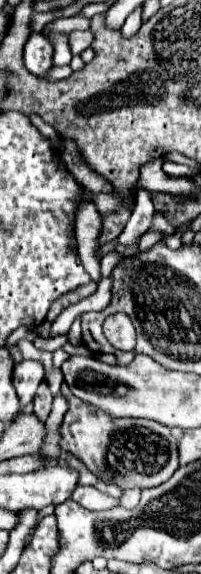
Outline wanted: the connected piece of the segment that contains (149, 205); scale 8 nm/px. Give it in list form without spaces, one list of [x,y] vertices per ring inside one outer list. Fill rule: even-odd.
[[[139,190],[137,192],[137,202],[135,202],[135,210],[125,226],[125,230],[121,232],[121,236],[117,238],[117,242],[109,242],[101,248],[103,256],[113,252],[117,244],[123,244],[127,248],[127,254],[129,256],[135,256],[139,252],[139,238],[151,228],[151,222],[153,222],[153,214],[155,214],[155,208],[153,208],[153,202],[151,202],[151,196],[147,190]]]

